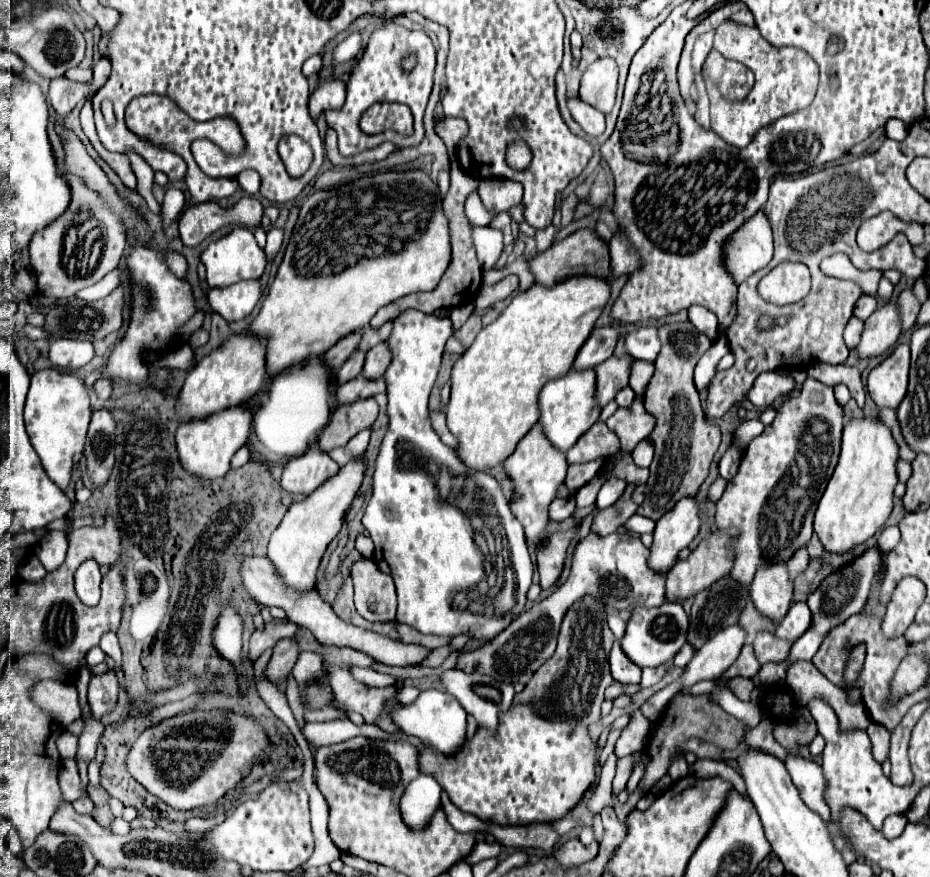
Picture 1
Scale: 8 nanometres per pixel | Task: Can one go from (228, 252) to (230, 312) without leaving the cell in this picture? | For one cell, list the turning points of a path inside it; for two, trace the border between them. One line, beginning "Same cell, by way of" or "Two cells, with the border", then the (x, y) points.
Two cells, with the border (211, 289), (225, 288), (231, 286), (232, 284), (236, 284), (236, 282), (261, 278)

